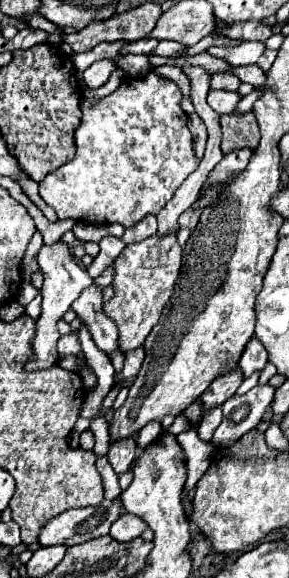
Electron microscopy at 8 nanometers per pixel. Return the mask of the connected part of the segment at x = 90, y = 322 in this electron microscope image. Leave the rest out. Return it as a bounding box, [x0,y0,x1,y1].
[70,285,118,353]

